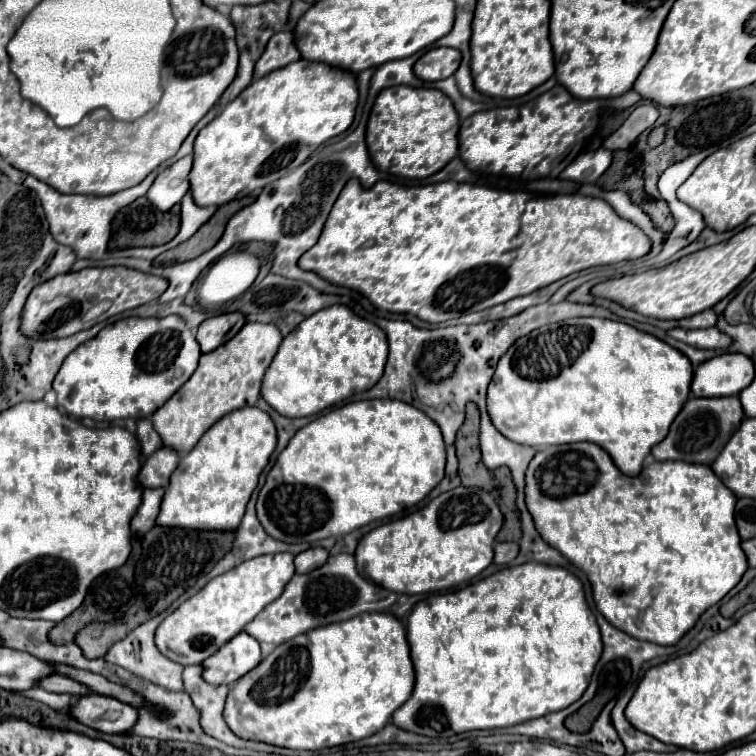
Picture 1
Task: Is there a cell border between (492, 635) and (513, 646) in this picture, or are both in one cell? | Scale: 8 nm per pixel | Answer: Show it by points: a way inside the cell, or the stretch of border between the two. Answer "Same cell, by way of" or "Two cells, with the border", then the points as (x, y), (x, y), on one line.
Same cell, by way of (502, 642)

